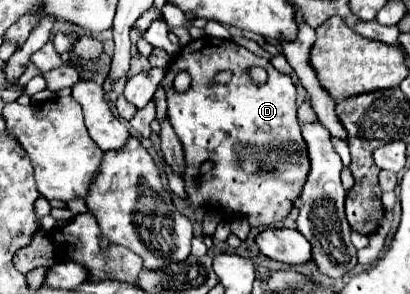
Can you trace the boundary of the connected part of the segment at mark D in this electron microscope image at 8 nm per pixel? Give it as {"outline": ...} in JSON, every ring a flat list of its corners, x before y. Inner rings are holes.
{"outline":[[201,37,187,43,171,59,161,87,167,95,169,123,173,123,175,133,183,143,187,161,183,181,189,203,193,207,221,209,223,215,245,215,253,227,267,227,287,217,309,173,307,147,303,147,305,143,295,115,295,85,291,77,279,73,271,61,253,55,233,41],[253,65,267,69,269,81,265,85,255,85,247,77,245,69],[179,71,187,71,193,79,185,93,173,91,173,77],[221,71,233,71,227,85,213,81],[271,157,279,159,271,167,265,167,263,159],[203,161,213,165,205,175,199,173]]}

